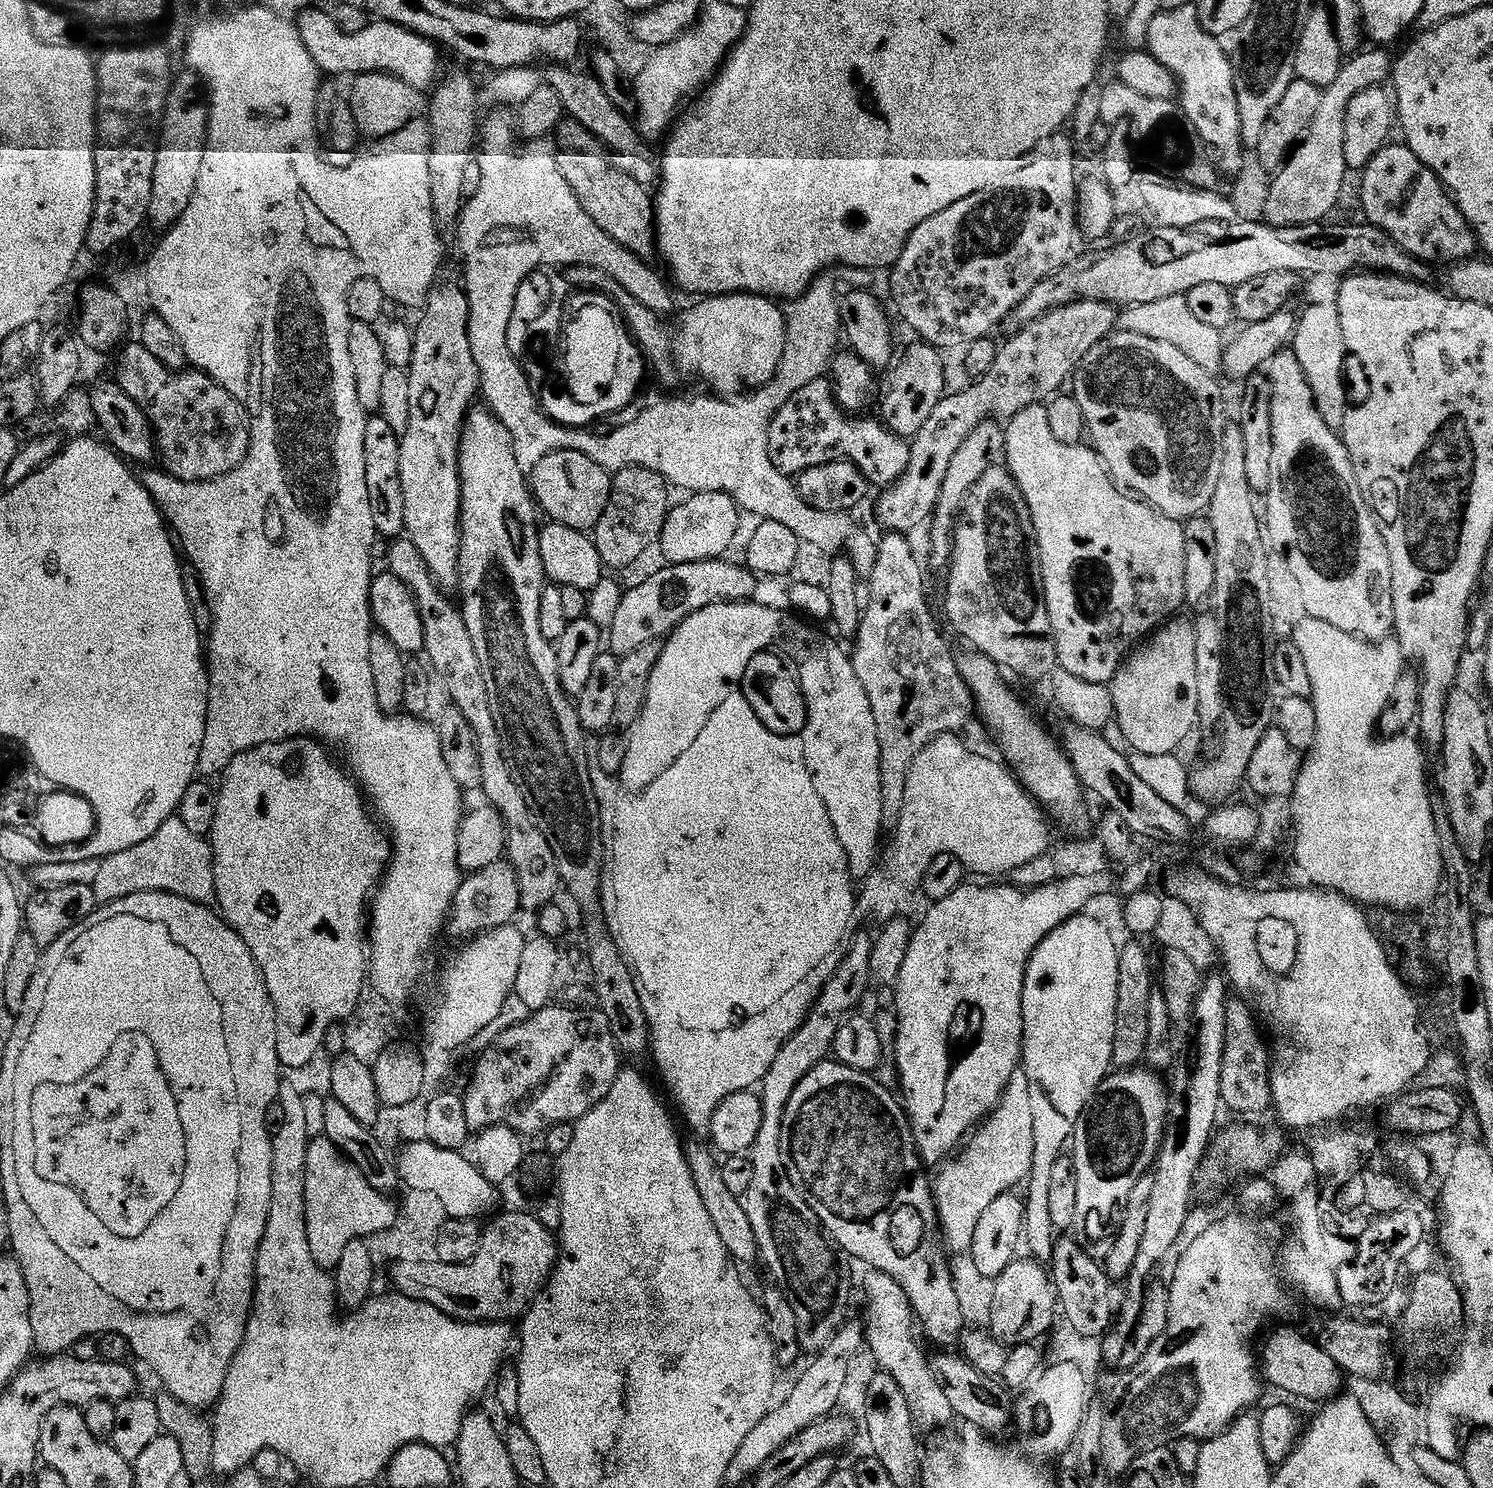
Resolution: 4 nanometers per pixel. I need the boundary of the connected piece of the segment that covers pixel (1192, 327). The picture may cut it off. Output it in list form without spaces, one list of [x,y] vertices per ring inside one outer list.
[[[1171,296],[1168,300],[1129,307],[1119,313],[1118,324],[1121,329],[1124,327],[1128,334],[1133,334],[1140,328],[1141,339],[1154,340],[1176,349],[1174,351],[1190,358],[1208,375],[1216,376],[1223,369],[1224,341],[1220,338],[1219,329],[1202,326],[1198,318],[1190,314],[1190,306],[1184,296]]]

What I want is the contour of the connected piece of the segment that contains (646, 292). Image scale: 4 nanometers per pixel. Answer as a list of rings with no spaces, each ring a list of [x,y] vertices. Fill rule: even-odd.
[[[492,116],[485,128],[483,125],[482,132],[483,135],[484,132],[488,135],[489,148],[488,153],[480,160],[481,180],[477,193],[467,197],[458,221],[460,252],[464,255],[463,283],[468,294],[468,332],[476,332],[475,338],[472,339],[472,349],[474,362],[480,371],[482,398],[485,398],[485,405],[511,437],[515,461],[525,474],[531,473],[547,456],[559,452],[576,452],[590,458],[610,476],[615,476],[628,467],[625,442],[598,434],[588,436],[590,433],[587,431],[567,429],[564,425],[557,425],[555,421],[550,420],[541,410],[539,401],[529,394],[516,364],[512,364],[512,356],[508,356],[508,348],[504,348],[504,331],[510,323],[510,312],[519,286],[532,272],[541,271],[543,268],[568,268],[571,264],[601,268],[606,275],[613,276],[628,291],[629,297],[649,305],[657,314],[663,313],[664,304],[660,300],[666,299],[668,292],[660,285],[659,278],[644,265],[647,263],[641,257],[623,248],[617,240],[611,240],[594,222],[594,218],[590,218],[590,214],[576,197],[561,165],[560,168],[556,165],[551,150],[539,148],[539,143],[532,142],[528,144],[529,148],[525,152],[515,152],[512,149],[512,130],[514,134],[513,121],[508,121],[504,116]]]

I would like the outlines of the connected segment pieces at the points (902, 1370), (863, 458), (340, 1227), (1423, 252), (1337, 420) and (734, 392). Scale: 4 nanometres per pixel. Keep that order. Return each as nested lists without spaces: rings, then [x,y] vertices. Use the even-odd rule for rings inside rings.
[[[875,1270],[867,1273],[864,1280],[864,1300],[868,1303],[868,1320],[866,1319],[866,1348],[874,1359],[880,1363],[879,1367],[889,1372],[906,1394],[908,1403],[912,1405],[912,1418],[917,1429],[944,1428],[954,1420],[952,1407],[946,1398],[944,1388],[936,1379],[929,1357],[920,1353],[916,1340],[912,1337],[914,1328],[914,1313],[912,1304],[906,1298],[902,1286],[894,1282],[885,1272]]]
[[[821,378],[810,382],[793,400],[775,409],[776,417],[768,424],[770,462],[783,476],[799,477],[811,468],[821,468],[843,458],[862,469],[872,485],[891,487],[903,475],[910,462],[911,449],[899,436],[893,435],[879,419],[849,418],[836,403],[833,385]]]
[[[327,1136],[309,1139],[304,1217],[310,1254],[318,1267],[334,1270],[340,1264],[342,1254],[346,1254],[346,1246],[350,1246],[350,1242],[367,1241],[380,1230],[394,1226],[398,1208],[388,1199],[385,1193],[370,1186],[359,1168],[339,1148],[333,1146]]]
[[[1389,143],[1388,147],[1382,149],[1362,170],[1361,176],[1364,177],[1360,180],[1360,200],[1364,203],[1365,214],[1368,215],[1365,216],[1367,223],[1381,228],[1391,240],[1395,240],[1401,248],[1406,249],[1409,255],[1417,258],[1433,256],[1436,260],[1450,260],[1449,262],[1467,261],[1477,255],[1476,234],[1462,210],[1456,205],[1452,193],[1444,187],[1434,170],[1423,164],[1403,143]]]
[[[1335,303],[1310,305],[1299,319],[1290,348],[1296,353],[1298,362],[1310,382],[1318,414],[1326,422],[1326,426],[1333,430],[1343,429],[1344,417],[1350,411],[1348,392],[1344,389],[1344,360],[1349,359],[1349,354],[1342,338],[1342,322]]]
[[[751,294],[713,296],[701,299],[699,303],[697,308],[681,314],[676,338],[670,342],[671,359],[680,363],[686,375],[705,380],[713,388],[711,391],[720,398],[740,398],[736,396],[743,392],[752,392],[755,388],[767,389],[775,381],[776,371],[788,347],[788,325],[785,313],[776,305],[779,303],[773,302],[768,296]]]

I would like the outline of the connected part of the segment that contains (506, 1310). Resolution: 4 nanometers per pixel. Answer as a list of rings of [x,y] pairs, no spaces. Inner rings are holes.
[[[516,1212],[513,1216],[500,1216],[496,1224],[483,1229],[480,1237],[480,1249],[475,1261],[471,1264],[430,1264],[402,1262],[393,1263],[392,1284],[397,1293],[411,1300],[426,1302],[438,1311],[452,1316],[455,1320],[466,1324],[492,1324],[496,1320],[512,1320],[523,1317],[539,1298],[540,1293],[548,1287],[552,1272],[556,1269],[556,1261],[560,1258],[560,1245],[557,1237],[540,1220],[527,1216],[524,1212]]]

